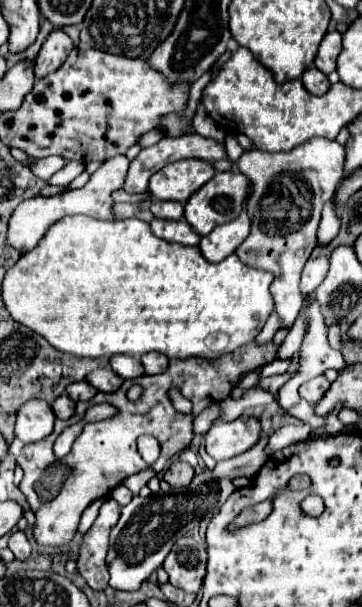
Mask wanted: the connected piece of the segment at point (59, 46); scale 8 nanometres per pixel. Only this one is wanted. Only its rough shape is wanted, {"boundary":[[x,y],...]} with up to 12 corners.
{"boundary":[[53,30],[41,46],[33,68],[45,78],[65,62],[73,40]]}

